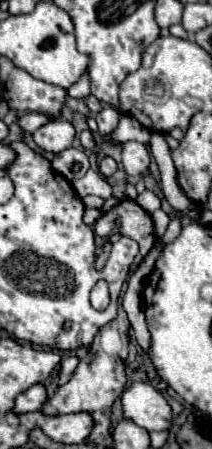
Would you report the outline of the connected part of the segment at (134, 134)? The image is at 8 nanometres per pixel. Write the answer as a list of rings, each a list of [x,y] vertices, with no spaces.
[[[123,115],[121,121],[119,121],[119,127],[115,129],[115,133],[111,135],[113,141],[119,141],[119,143],[127,143],[127,141],[139,141],[143,145],[149,145],[149,137],[151,137],[151,131],[145,129],[137,119],[129,117],[129,115]]]

